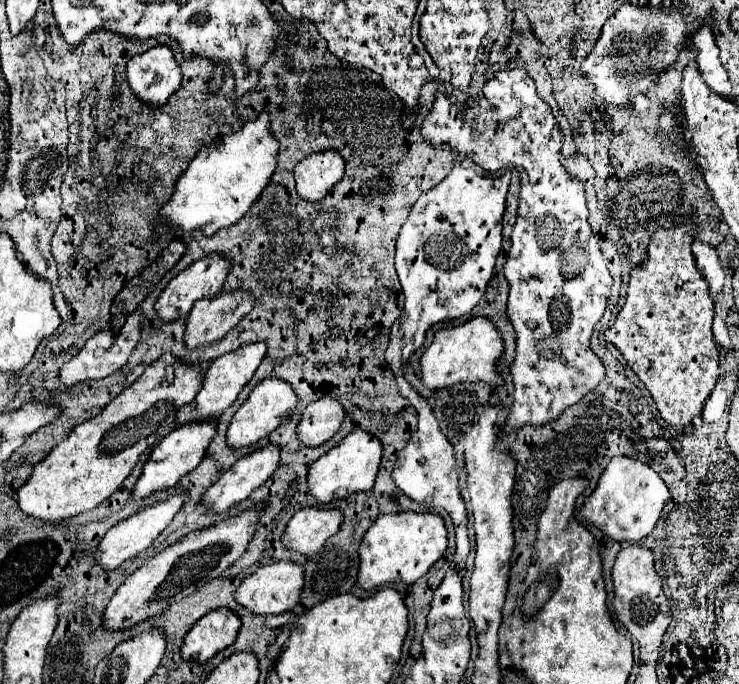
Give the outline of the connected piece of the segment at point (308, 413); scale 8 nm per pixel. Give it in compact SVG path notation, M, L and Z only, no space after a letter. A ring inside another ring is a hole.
M330 396L310 402L298 424L298 440L306 446L320 446L330 440L342 426L346 412L342 404Z

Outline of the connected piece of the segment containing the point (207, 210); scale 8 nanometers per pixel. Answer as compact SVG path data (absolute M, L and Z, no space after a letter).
M264 108L256 120L246 122L238 132L224 134L216 144L200 148L188 170L176 182L176 190L160 210L160 216L168 220L170 228L184 232L202 230L206 236L236 224L268 186L276 170L278 150L280 144L272 134L268 110Z

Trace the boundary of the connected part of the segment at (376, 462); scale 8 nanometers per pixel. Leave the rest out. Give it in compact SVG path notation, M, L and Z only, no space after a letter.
M354 428L338 446L328 450L324 456L320 456L314 464L310 464L308 470L308 486L312 496L316 496L318 502L328 504L334 500L348 498L354 492L372 490L378 468L382 460L382 442L360 428Z

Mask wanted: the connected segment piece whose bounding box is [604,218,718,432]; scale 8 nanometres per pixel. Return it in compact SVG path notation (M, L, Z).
M682 218L670 230L656 230L648 244L648 258L644 264L632 268L630 284L626 294L626 304L616 316L616 322L610 330L604 332L606 342L616 346L634 374L644 382L650 390L656 406L660 408L660 416L681 432L692 424L696 416L702 414L704 400L712 394L718 382L718 348L712 338L712 316L714 316L714 302L708 296L706 278L696 268L696 260L692 256L692 242L694 242L694 220Z

